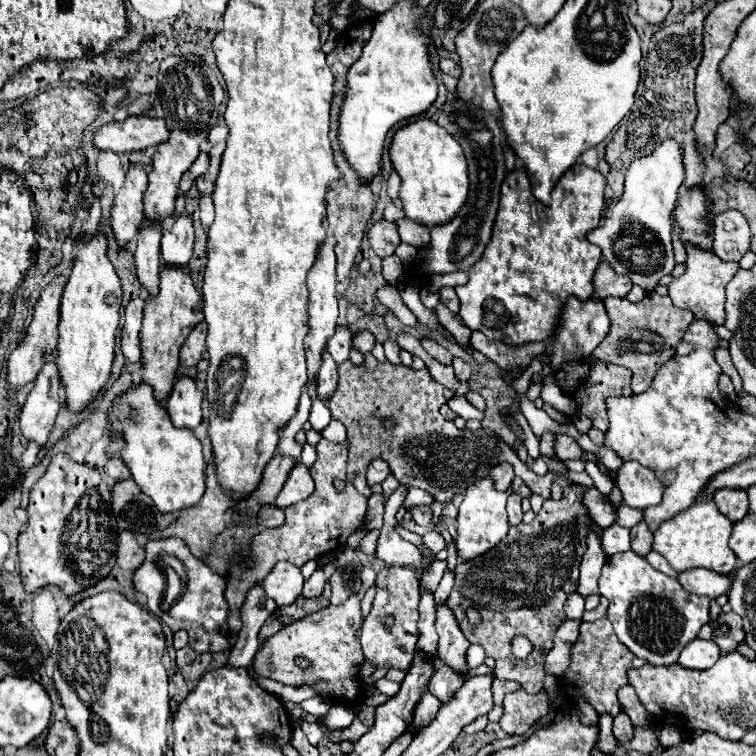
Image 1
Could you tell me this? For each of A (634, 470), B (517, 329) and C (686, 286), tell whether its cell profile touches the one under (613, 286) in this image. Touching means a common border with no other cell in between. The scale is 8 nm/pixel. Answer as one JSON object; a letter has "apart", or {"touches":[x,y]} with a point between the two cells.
{"A":"apart","B":{"touches":[593,276]},"C":"apart"}

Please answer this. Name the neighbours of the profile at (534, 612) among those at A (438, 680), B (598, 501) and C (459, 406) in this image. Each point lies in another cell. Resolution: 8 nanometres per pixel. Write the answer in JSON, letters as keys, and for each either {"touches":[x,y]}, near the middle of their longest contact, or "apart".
{"A":"apart","B":{"touches":[589,512]},"C":"apart"}

